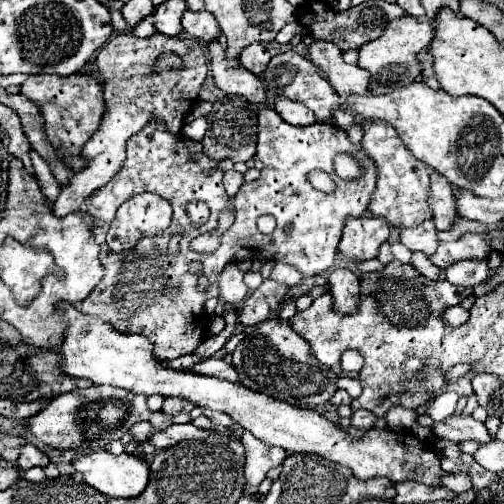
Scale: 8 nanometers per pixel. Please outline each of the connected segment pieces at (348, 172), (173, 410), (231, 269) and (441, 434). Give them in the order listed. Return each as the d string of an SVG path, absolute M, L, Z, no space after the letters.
M338 154L334 158L334 172L342 178L342 180L358 180L364 174L362 164L352 156L352 154Z
M166 398L164 400L164 406L162 406L162 410L166 414L170 414L170 416L174 416L178 412L192 412L192 408L194 408L194 404L192 402L186 402L182 398Z
M228 264L220 278L218 278L218 284L220 284L220 296L228 302L228 304L234 304L234 306L240 306L244 302L244 298L248 296L248 288L244 284L244 274L238 270L236 264Z
M456 412L456 414L448 416L444 422L436 422L432 432L438 438L446 438L456 444L460 444L464 440L476 440L478 444L486 444L492 440L486 426L482 422L476 422L472 416L468 416L464 412Z

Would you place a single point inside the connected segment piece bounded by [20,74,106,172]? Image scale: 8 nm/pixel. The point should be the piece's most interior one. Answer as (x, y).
(73, 106)

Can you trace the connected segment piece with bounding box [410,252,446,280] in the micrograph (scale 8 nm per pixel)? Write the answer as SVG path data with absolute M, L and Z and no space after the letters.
M414 252L410 264L412 264L424 278L428 278L428 280L444 280L444 278L446 278L446 276L444 276L446 270L434 266L434 264L430 262L430 258L428 258L426 254L422 254L422 252Z

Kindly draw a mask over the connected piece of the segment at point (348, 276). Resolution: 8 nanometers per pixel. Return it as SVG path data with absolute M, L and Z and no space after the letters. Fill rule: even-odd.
M338 268L330 274L330 294L338 314L354 314L360 304L360 280L356 272Z

